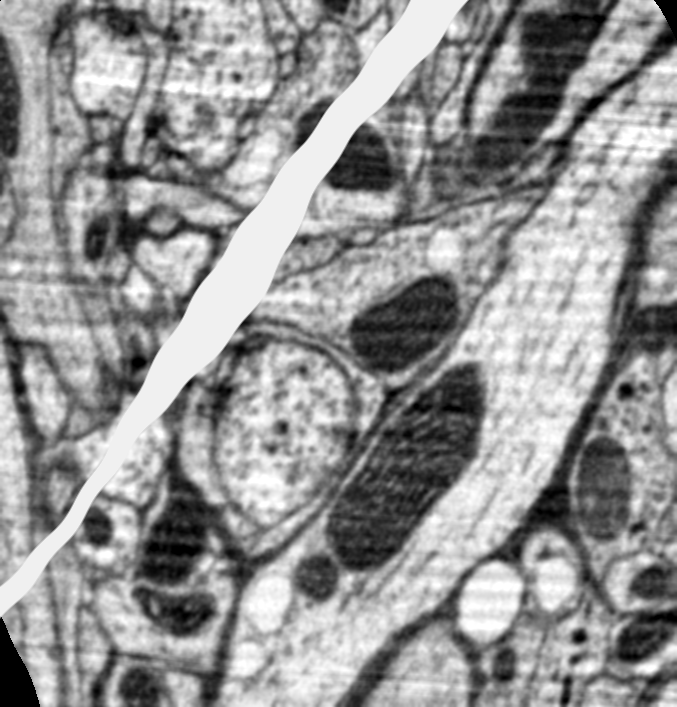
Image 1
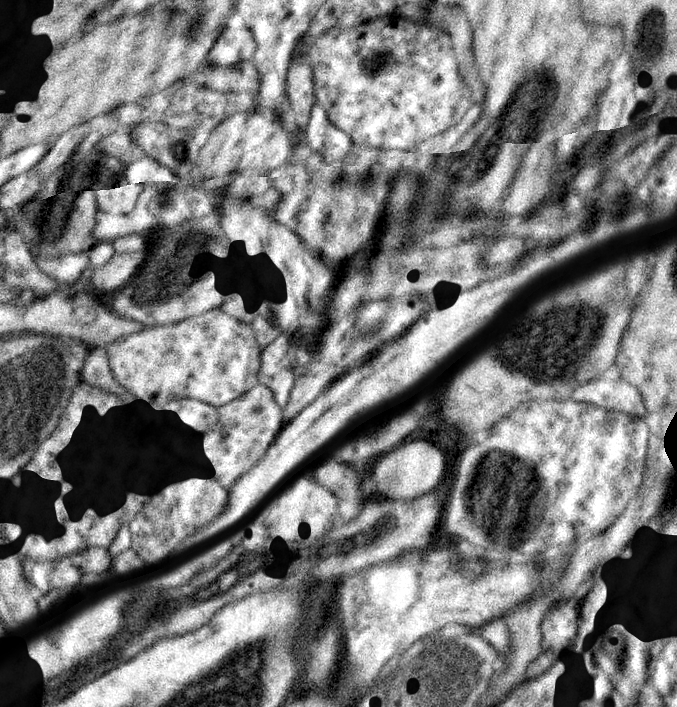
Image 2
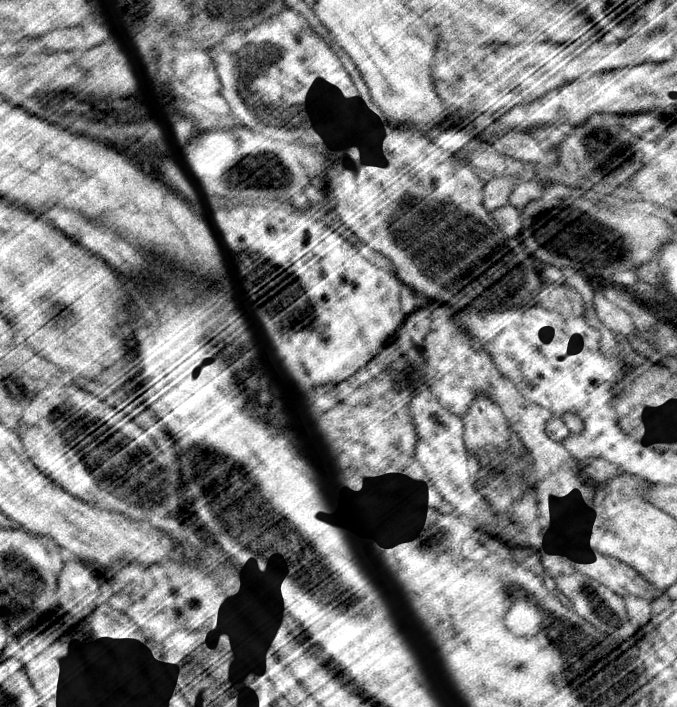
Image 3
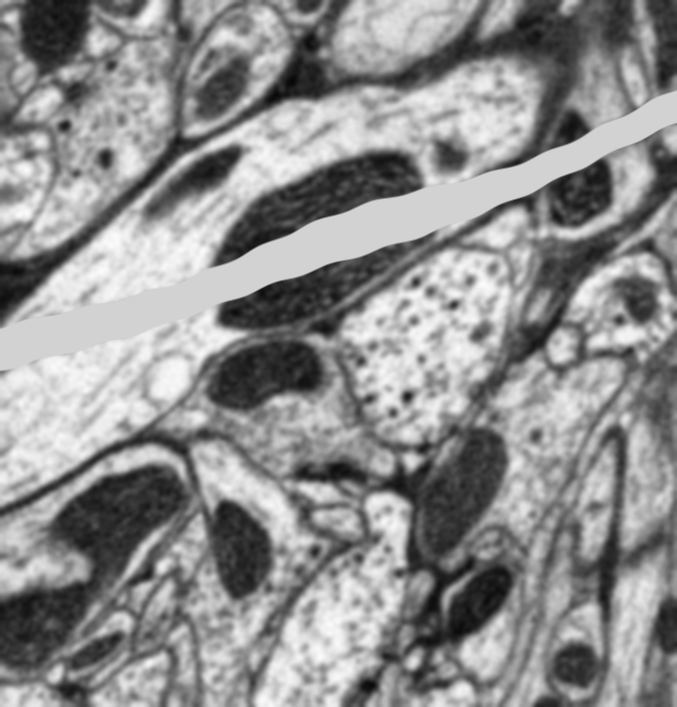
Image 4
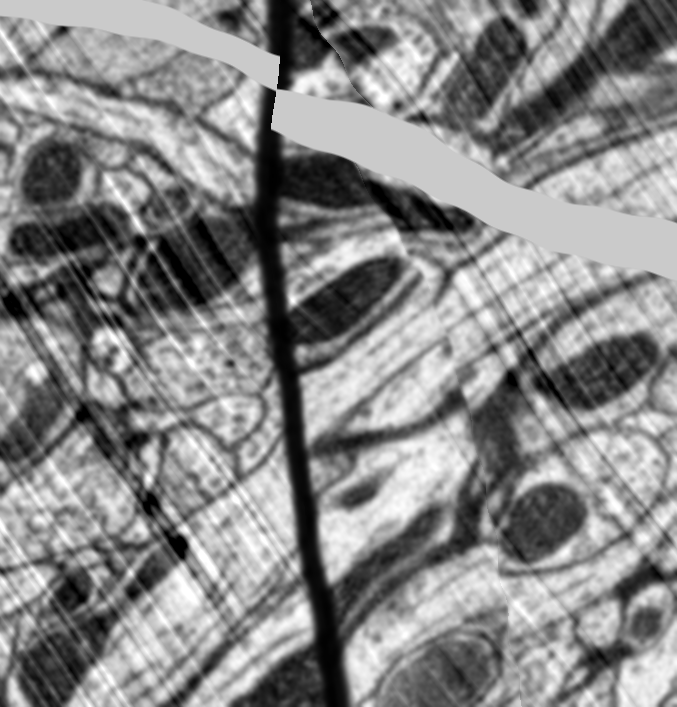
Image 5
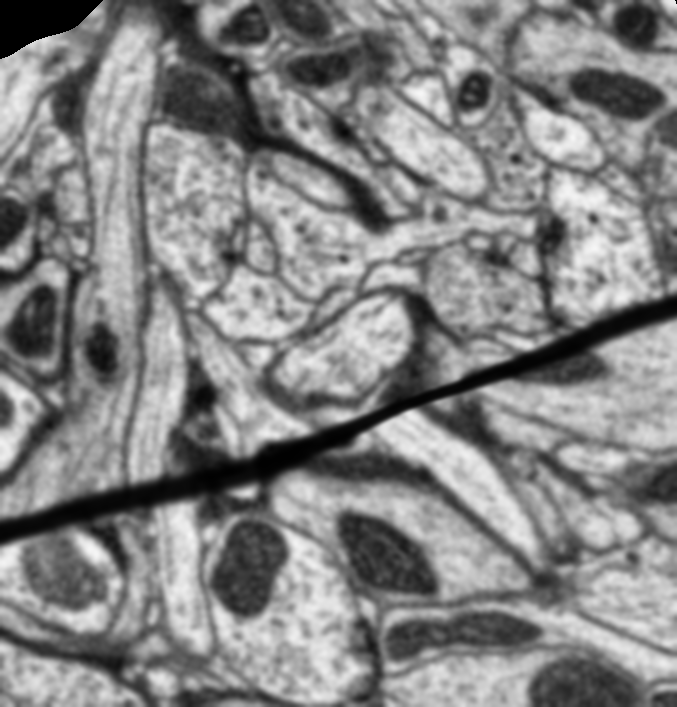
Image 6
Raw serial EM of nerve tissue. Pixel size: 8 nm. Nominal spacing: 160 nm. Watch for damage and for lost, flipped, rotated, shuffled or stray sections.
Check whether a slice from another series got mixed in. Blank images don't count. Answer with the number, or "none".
none

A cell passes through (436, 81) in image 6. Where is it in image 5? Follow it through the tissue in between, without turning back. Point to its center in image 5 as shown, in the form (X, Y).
(123, 191)

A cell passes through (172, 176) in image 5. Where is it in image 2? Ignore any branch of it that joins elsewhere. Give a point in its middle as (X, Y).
(168, 146)

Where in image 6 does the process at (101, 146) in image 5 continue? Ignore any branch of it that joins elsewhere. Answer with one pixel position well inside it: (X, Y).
(415, 48)

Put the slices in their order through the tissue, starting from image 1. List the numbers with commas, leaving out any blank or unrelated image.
1, 4, 3, 5, 2, 6

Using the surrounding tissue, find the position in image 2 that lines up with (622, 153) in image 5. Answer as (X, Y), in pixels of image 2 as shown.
(634, 213)

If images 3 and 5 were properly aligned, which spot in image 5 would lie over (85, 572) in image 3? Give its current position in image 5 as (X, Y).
(596, 600)

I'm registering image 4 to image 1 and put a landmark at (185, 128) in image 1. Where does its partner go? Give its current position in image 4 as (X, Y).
(385, 630)

